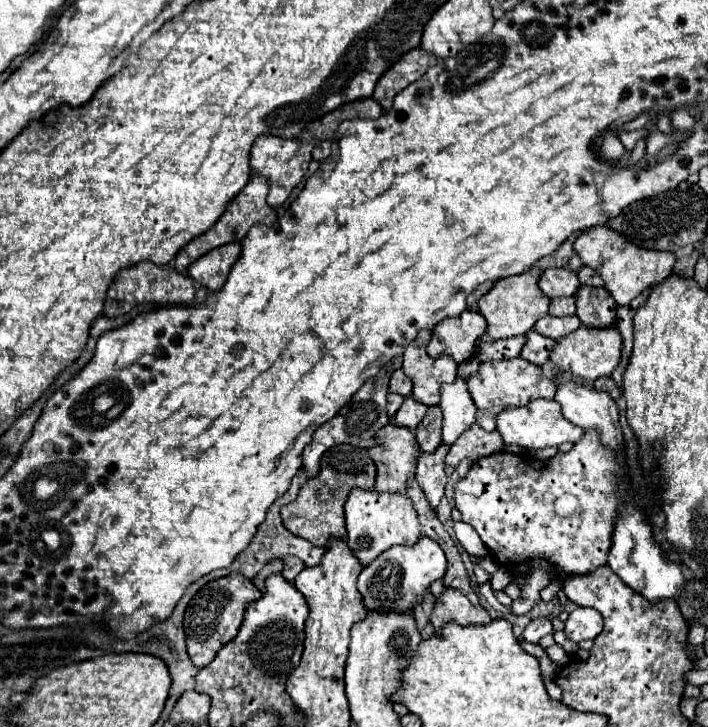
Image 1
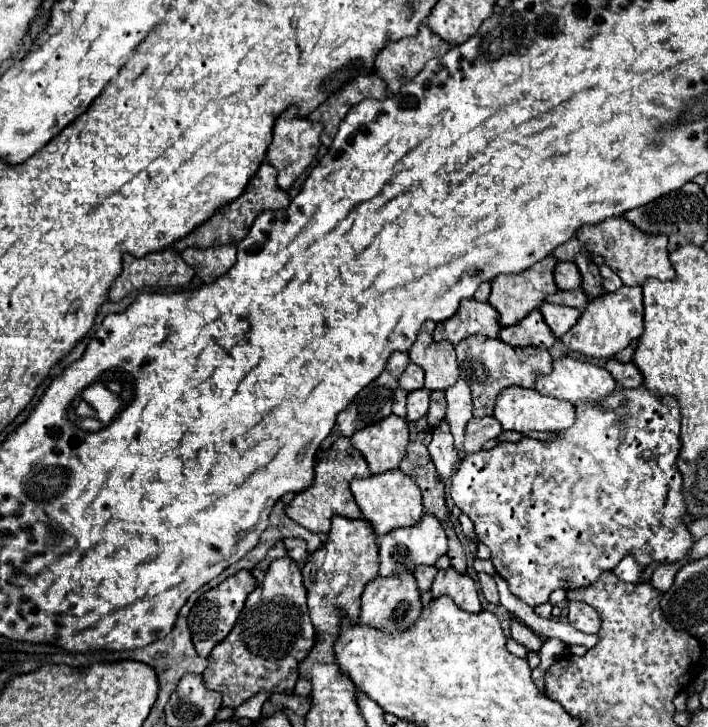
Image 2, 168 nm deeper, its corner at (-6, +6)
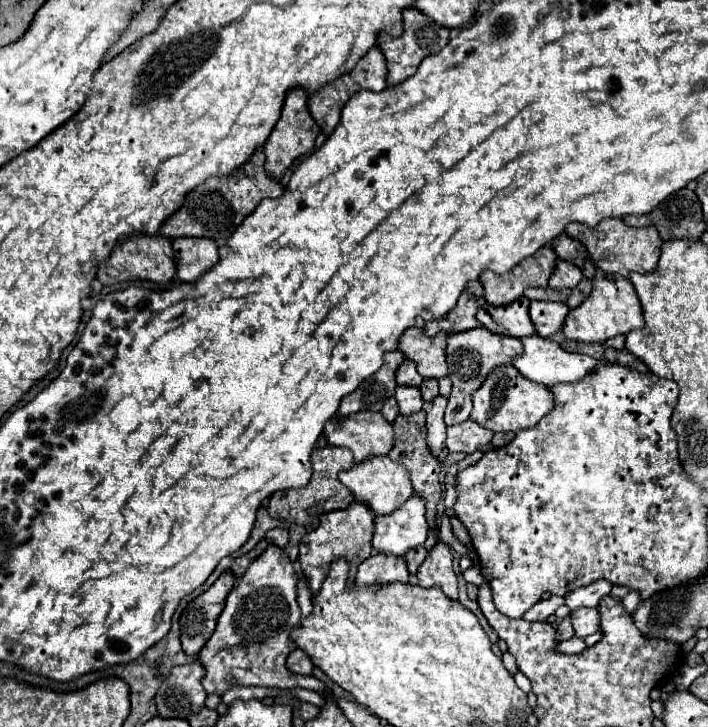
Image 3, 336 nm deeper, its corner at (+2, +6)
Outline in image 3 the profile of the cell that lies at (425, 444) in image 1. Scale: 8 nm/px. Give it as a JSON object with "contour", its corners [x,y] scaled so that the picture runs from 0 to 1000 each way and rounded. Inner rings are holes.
{"contour":[[[612,520],[597,523],[597,528],[592,531],[592,536],[595,536],[600,553],[609,553],[609,550],[614,550],[620,545],[620,539],[617,539],[617,523],[612,523]]]}

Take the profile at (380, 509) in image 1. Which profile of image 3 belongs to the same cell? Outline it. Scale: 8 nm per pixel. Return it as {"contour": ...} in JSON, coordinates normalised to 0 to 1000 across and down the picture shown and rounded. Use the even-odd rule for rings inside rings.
{"contour":[[[547,627],[524,630],[510,638],[501,638],[496,646],[482,649],[479,660],[496,674],[496,680],[504,691],[513,691],[516,696],[521,696],[532,710],[558,704],[561,699],[566,699],[566,693],[572,693],[572,688],[578,688],[578,682],[583,682],[578,649],[572,649],[572,641],[549,633]]]}

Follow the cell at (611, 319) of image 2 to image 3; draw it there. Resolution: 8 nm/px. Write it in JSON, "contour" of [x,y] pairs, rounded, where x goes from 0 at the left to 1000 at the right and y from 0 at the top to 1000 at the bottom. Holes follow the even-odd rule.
{"contour":[[[843,371],[838,382],[835,404],[826,410],[821,421],[815,421],[815,426],[806,426],[804,435],[798,437],[795,462],[801,468],[815,468],[815,470],[855,470],[860,465],[903,451],[908,451],[908,432],[894,391],[880,380],[855,377]],[[840,421],[846,421],[846,426]]]}

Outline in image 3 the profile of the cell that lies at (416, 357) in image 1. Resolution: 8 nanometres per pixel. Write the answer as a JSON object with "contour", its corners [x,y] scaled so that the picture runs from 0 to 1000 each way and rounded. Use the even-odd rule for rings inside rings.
{"contour":[[[595,437],[586,440],[586,448],[575,451],[564,465],[564,481],[572,492],[589,501],[589,512],[597,520],[626,520],[631,517],[631,498],[629,498],[629,479],[631,479],[631,459],[620,457],[612,465],[600,462],[597,457],[600,443]]]}

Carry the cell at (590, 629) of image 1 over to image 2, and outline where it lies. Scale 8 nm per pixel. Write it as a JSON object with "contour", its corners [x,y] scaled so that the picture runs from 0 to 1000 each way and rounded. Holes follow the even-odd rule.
{"contour":[[[804,828],[804,856],[826,872],[843,872],[849,864],[843,839],[826,828]]]}

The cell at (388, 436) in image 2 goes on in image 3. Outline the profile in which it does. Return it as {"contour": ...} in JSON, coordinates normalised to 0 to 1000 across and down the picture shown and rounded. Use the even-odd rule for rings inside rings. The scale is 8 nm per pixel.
{"contour":[[[504,567],[479,586],[468,575],[459,586],[459,602],[468,613],[496,619],[501,635],[513,635],[527,627],[547,627],[555,616],[555,586],[538,567]]]}

